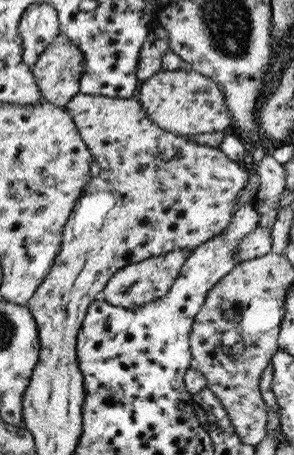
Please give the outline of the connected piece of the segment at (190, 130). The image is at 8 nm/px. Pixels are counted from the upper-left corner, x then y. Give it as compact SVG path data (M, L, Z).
M190 69L156 73L142 82L139 100L149 117L162 129L188 137L222 131L230 125L233 117L228 99L217 82Z

